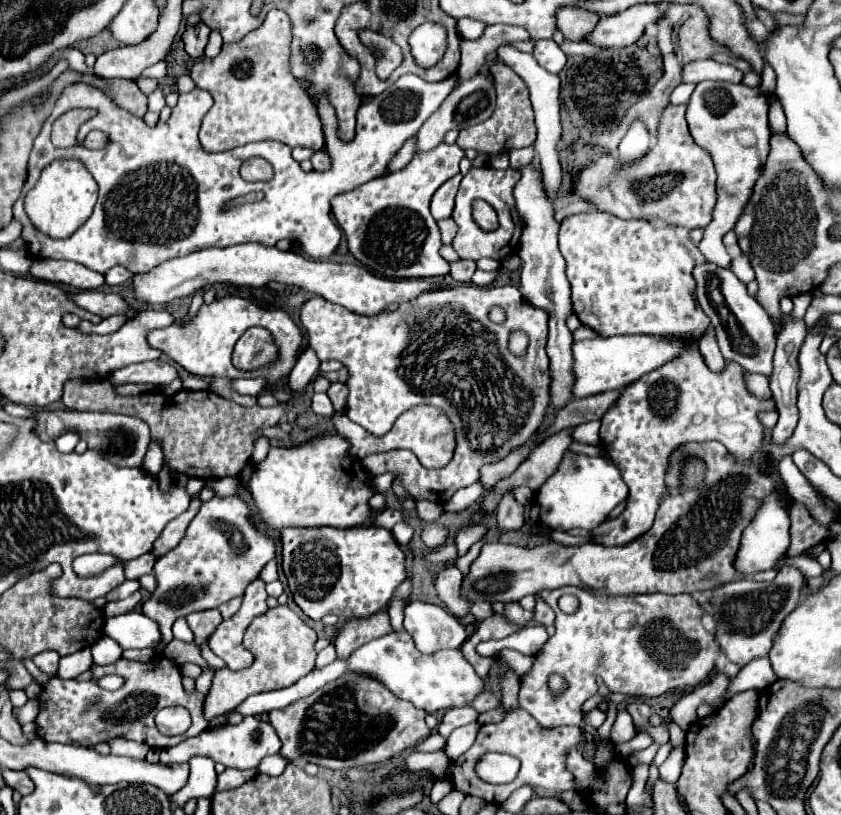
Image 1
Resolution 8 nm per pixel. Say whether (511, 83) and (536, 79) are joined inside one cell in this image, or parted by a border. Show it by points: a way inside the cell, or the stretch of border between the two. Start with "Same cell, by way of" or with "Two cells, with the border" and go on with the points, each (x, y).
Two cells, with the border (498, 59), (500, 62), (511, 67), (513, 71), (516, 71), (517, 75), (520, 75), (527, 84), (534, 111), (537, 135)

